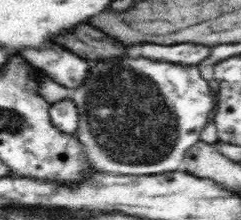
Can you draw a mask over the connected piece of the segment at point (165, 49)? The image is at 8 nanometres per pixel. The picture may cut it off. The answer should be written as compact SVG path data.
M143 43L139 45L141 55L153 61L169 61L169 63L183 63L183 65L197 65L209 55L209 47L183 43L183 45L153 45Z

